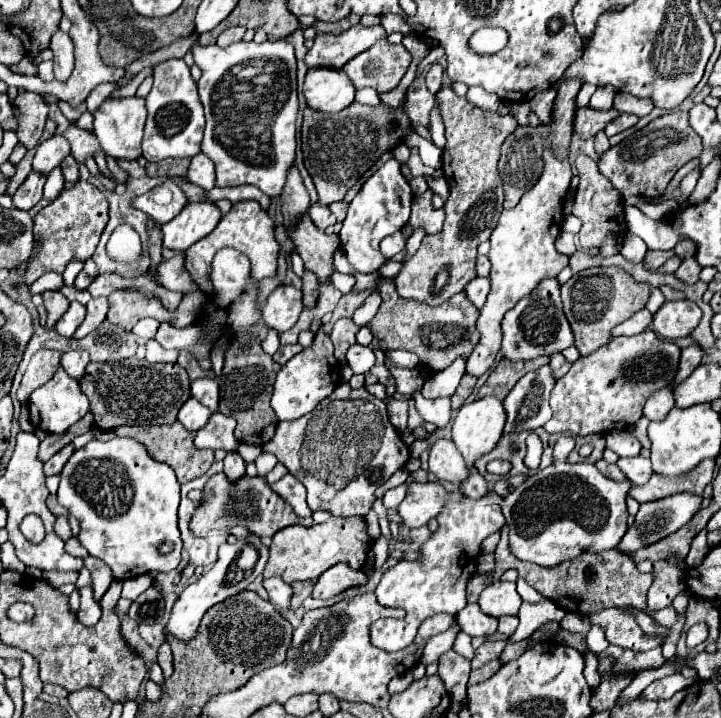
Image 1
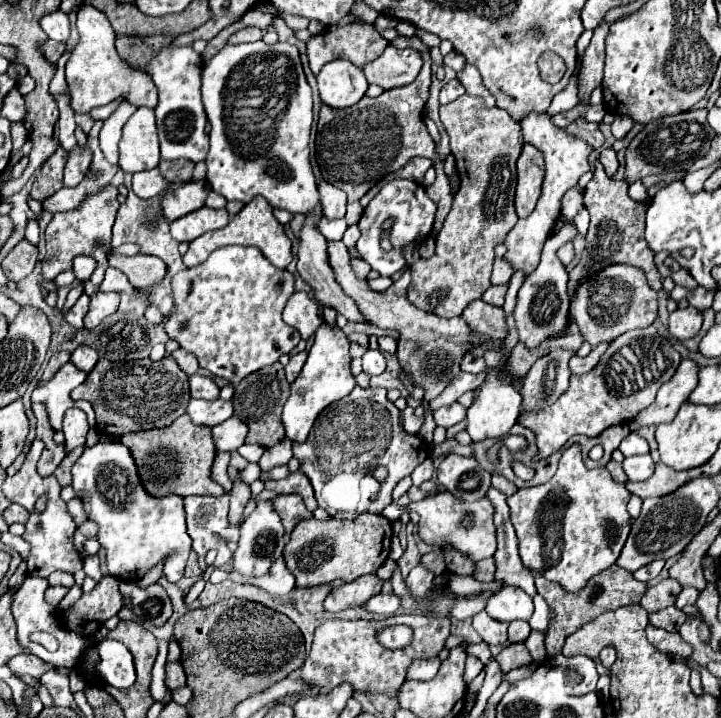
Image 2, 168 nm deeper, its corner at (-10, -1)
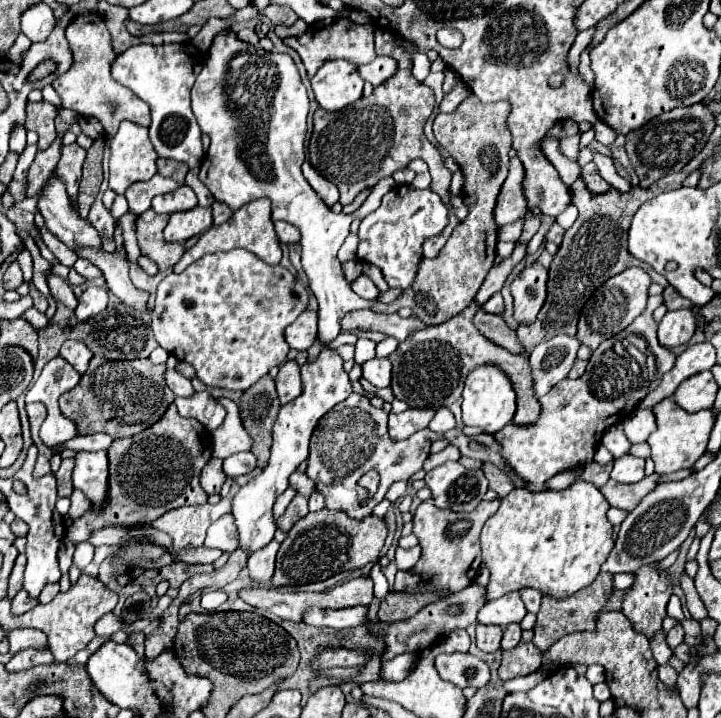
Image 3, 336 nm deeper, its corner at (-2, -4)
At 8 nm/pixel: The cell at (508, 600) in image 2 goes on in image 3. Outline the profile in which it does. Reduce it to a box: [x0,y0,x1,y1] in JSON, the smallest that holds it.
[478,592,526,626]

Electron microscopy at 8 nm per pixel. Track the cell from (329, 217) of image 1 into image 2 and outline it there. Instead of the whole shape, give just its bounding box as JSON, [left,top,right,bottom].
[318,181,346,219]

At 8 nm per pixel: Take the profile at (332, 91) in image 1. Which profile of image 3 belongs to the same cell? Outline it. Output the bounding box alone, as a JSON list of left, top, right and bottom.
[310,60,364,112]

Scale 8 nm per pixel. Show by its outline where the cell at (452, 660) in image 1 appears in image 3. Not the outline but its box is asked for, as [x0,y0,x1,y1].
[436,654,490,688]

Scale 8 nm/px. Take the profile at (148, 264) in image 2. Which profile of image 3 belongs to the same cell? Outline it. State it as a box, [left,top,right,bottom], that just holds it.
[38,174,102,250]

